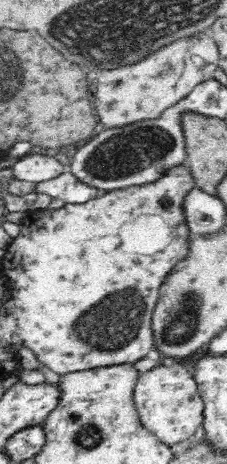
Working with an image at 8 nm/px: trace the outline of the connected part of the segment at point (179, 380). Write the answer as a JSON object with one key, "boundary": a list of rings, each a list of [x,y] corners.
{"boundary":[[[161,364],[149,372],[139,374],[139,380],[135,384],[134,403],[140,421],[149,432],[157,434],[163,444],[173,446],[179,442],[185,443],[203,422],[204,400],[200,395],[198,384],[195,384],[193,374],[194,372],[183,364],[169,367]]]}

